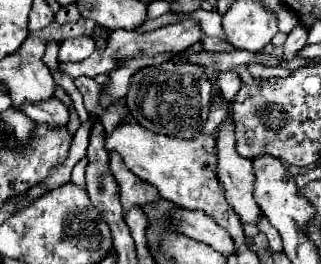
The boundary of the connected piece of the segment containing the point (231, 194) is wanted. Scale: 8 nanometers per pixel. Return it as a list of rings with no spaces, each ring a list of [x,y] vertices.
[[[232,118],[224,120],[224,124],[220,126],[216,150],[218,150],[218,180],[224,184],[230,206],[240,216],[242,224],[258,224],[262,210],[252,196],[254,170],[252,162],[236,154]]]

